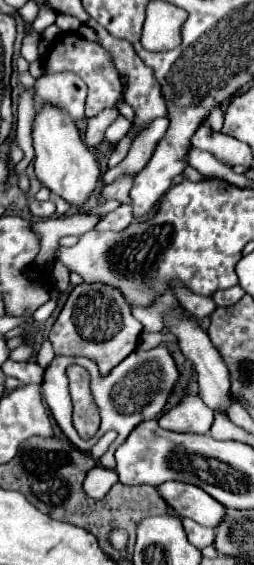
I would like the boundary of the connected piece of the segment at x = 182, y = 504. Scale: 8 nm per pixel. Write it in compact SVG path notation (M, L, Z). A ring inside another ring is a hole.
M162 483L158 493L178 517L188 517L204 527L216 527L224 517L224 507L190 483Z

